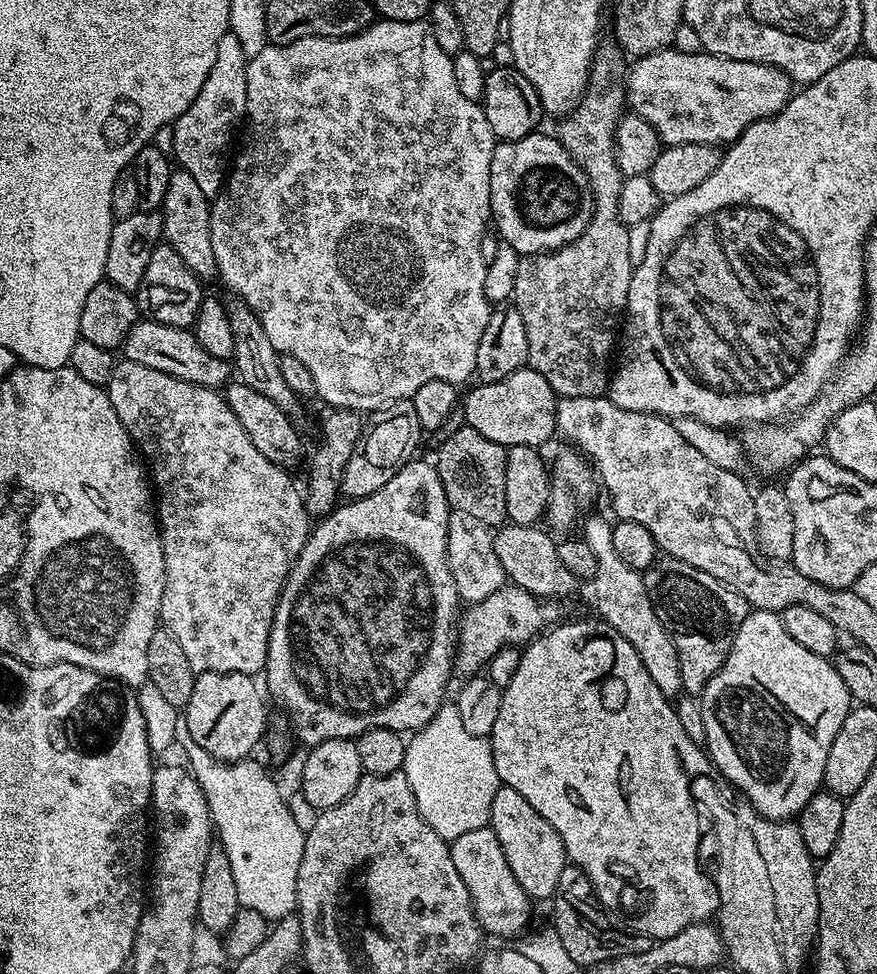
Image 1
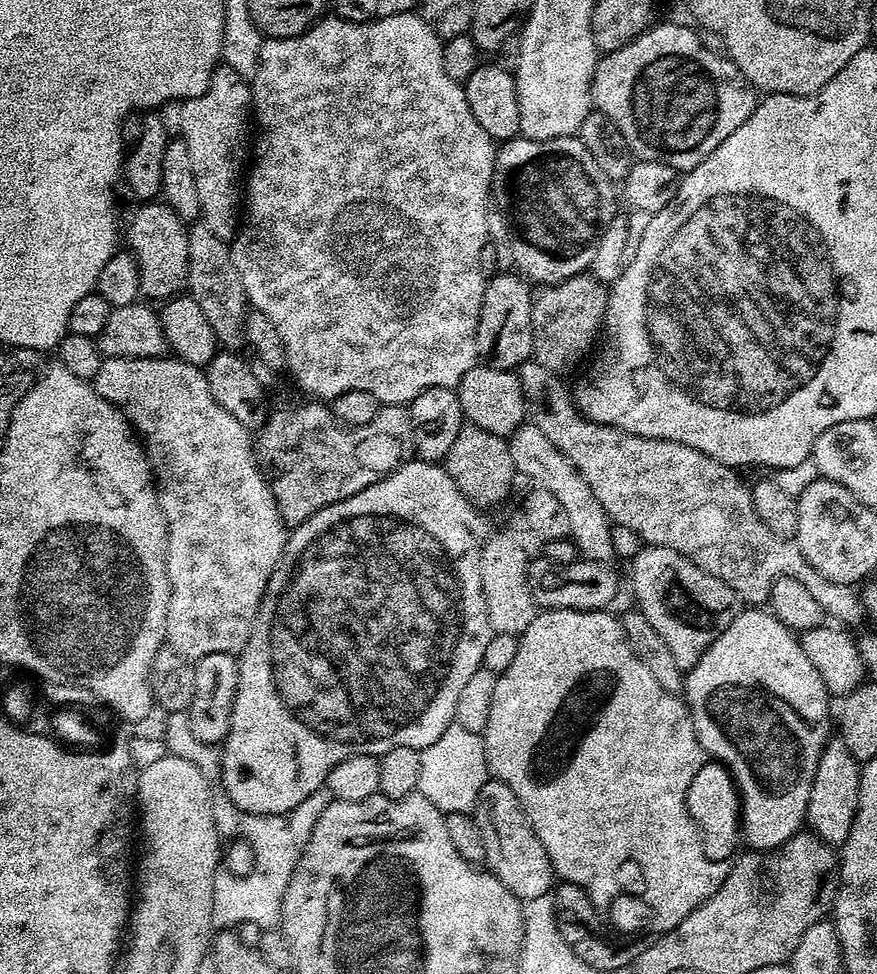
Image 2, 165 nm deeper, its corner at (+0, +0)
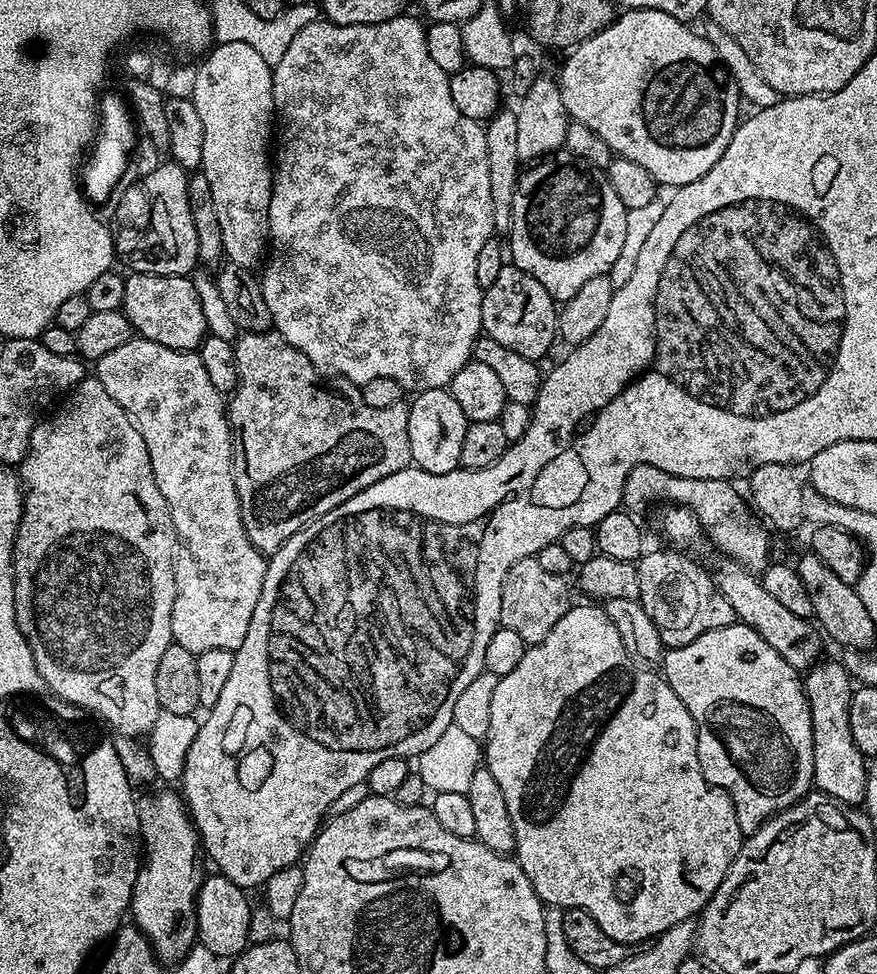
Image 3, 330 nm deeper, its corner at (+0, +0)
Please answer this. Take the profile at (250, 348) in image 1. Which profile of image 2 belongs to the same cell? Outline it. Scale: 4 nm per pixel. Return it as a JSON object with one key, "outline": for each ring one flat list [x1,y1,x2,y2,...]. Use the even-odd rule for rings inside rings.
{"outline":[[196,222,188,228,188,282,187,295,198,302,206,322,214,330,217,341,229,352,240,352,245,347,244,318,249,311,248,295,242,286,238,266,234,266,229,241,218,238,210,226]]}

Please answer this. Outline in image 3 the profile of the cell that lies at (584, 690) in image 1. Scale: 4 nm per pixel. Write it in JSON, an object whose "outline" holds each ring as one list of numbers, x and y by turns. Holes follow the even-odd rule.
{"outline":[[592,602,584,603,588,604,569,607,568,612,554,622,554,630,546,634,543,642,525,647,522,662,518,662,510,674,500,678,494,699,490,702,490,730,482,756,498,786,502,786,502,798,506,798,506,810,510,810,516,843,514,859,526,878,530,878,545,905,563,910,586,910,610,938,620,944,635,946,639,940,659,938,675,924,699,917,714,890,722,886,722,878,726,878,726,870,730,870,744,844,746,833,742,826,738,826,738,814,728,793,721,788,713,788,702,774,702,766,698,762,696,723,694,718,690,718,690,710,682,706,682,698,670,690,663,675,639,668,629,658,626,646,622,646,622,638,618,638,618,630,614,630,614,622,606,618,603,607]]}

